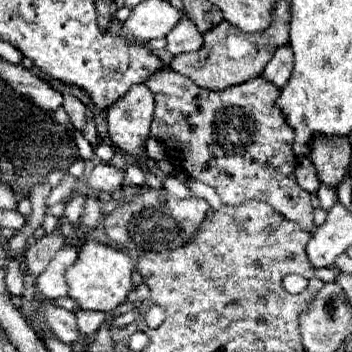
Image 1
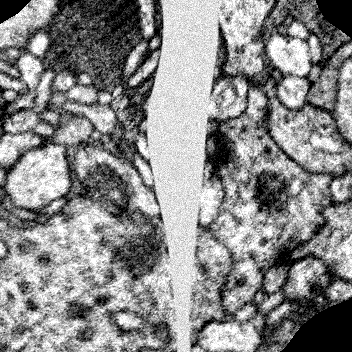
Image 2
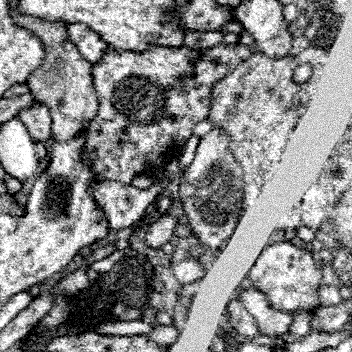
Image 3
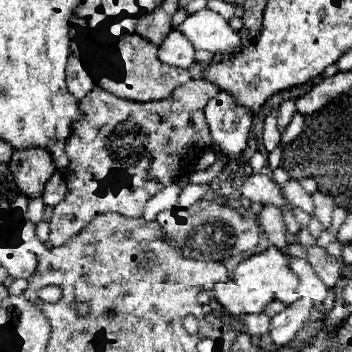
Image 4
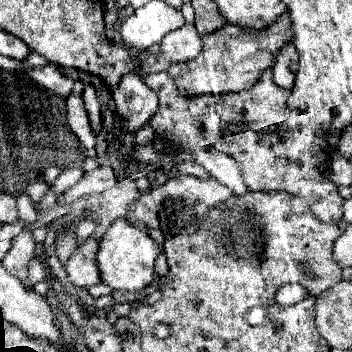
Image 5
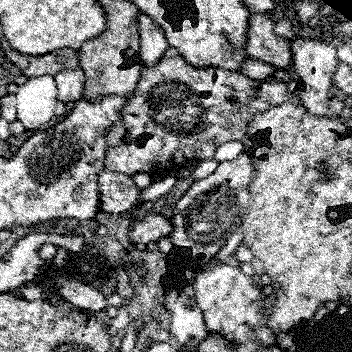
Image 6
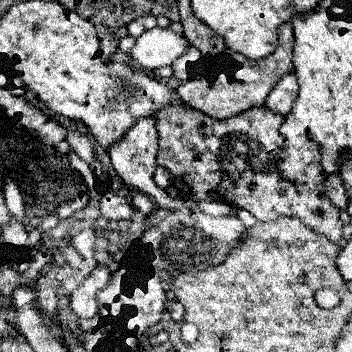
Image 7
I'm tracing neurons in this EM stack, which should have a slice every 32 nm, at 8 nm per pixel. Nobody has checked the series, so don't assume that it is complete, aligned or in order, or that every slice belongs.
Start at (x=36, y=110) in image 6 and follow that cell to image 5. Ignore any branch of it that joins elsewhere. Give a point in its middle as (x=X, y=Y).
(x=148, y=27)

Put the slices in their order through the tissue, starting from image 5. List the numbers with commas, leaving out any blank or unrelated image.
5, 2, 4, 1, 7, 3, 6

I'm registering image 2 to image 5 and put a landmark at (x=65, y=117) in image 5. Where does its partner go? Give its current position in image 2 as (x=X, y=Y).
(x=132, y=50)

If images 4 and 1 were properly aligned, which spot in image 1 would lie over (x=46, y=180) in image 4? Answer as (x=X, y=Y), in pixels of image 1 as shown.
(x=315, y=164)

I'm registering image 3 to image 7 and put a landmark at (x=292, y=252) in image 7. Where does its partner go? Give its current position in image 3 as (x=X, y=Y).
(x=246, y=95)

